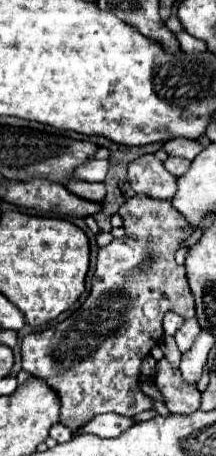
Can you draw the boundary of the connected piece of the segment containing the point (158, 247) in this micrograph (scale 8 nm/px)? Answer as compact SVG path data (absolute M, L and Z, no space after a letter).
M137 194L127 200L119 208L119 214L123 218L125 236L115 238L111 244L99 248L91 292L81 308L55 328L51 326L27 334L21 344L21 368L55 390L61 402L59 422L69 426L73 434L85 420L103 412L115 412L131 418L137 412L149 410L153 400L139 390L139 368L141 360L163 338L163 314L167 310L175 310L181 316L195 316L195 302L187 286L185 268L175 264L175 252L179 244L191 236L189 230L185 230L185 218L173 210L169 200L159 200L145 194Z

